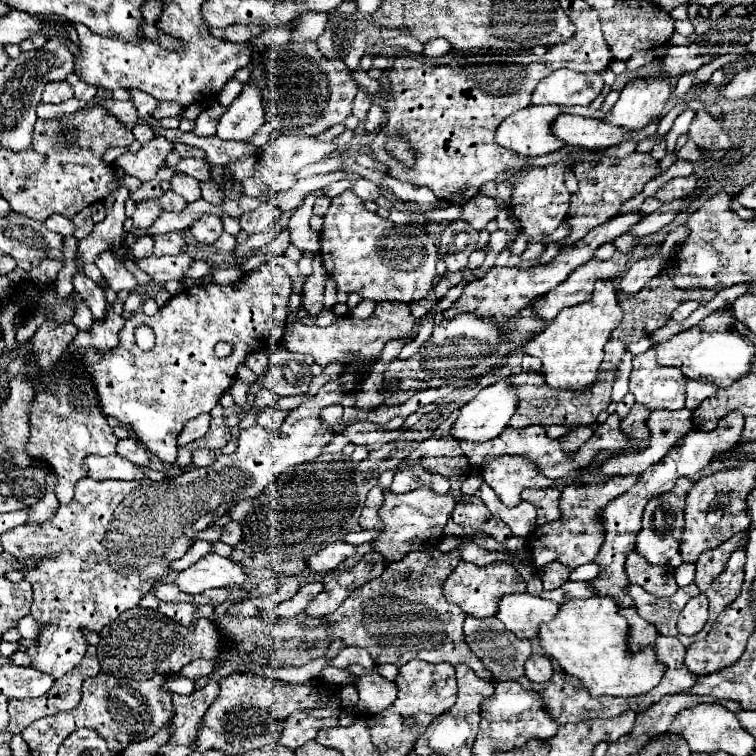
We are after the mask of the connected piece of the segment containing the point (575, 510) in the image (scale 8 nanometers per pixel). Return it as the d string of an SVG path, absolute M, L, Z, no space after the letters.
M617 476L607 480L605 484L569 484L563 488L561 494L561 520L537 526L529 536L529 548L531 548L531 560L533 564L547 566L549 562L559 560L561 564L575 568L587 562L593 562L601 544L603 544L603 530L601 528L601 508L605 508L611 500L615 500L619 494L627 492L637 482L637 476Z

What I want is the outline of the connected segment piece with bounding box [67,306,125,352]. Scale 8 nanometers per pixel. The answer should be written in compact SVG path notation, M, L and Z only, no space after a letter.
M107 306L105 318L95 320L91 330L77 332L77 336L73 338L73 342L69 344L67 350L75 352L77 348L83 348L83 346L93 346L93 348L99 348L99 350L111 350L119 344L117 334L123 328L123 324L125 324L123 316L119 316L111 306Z

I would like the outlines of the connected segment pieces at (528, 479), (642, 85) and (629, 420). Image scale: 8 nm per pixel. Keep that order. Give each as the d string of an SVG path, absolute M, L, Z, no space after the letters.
M499 456L495 460L487 460L483 470L479 470L485 482L497 492L503 504L517 506L521 502L519 494L523 488L547 488L557 486L561 480L547 480L535 464L527 464L527 460L519 456Z
M643 78L629 82L611 112L601 118L607 124L637 132L659 118L665 102L671 98L671 82L667 78Z
M635 404L631 408L631 412L625 416L625 420L621 422L623 432L627 432L633 440L649 440L651 430L647 428L647 418L649 418L651 410L643 408L641 404Z

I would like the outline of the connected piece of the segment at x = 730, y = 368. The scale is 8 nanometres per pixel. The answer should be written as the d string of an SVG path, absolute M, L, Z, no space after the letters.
M717 310L711 316L707 316L693 328L683 330L675 336L671 336L669 340L661 342L655 350L657 350L657 362L661 366L677 366L681 368L681 372L687 378L693 380L703 380L703 382L713 382L719 388L731 386L735 380L743 378L749 368L751 362L755 358L755 346L737 330L711 330L705 332L703 328L733 328L733 312L727 310Z

